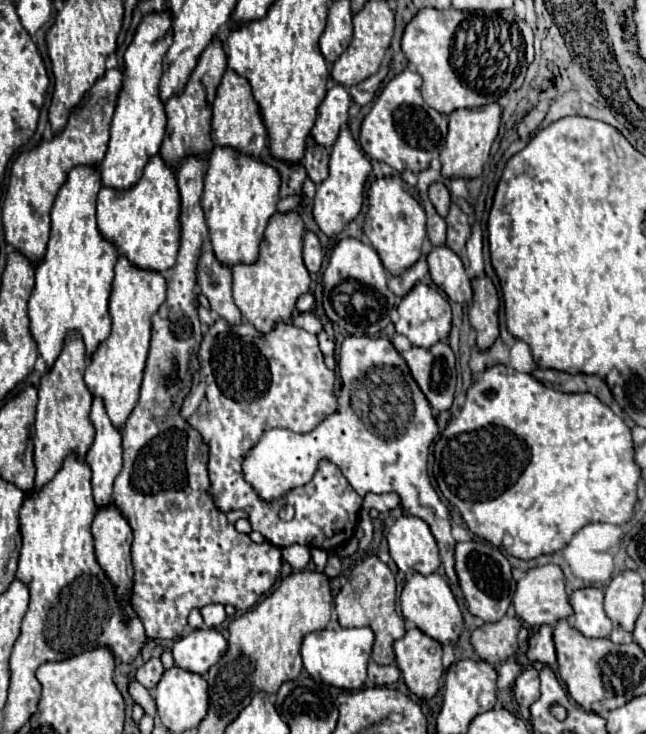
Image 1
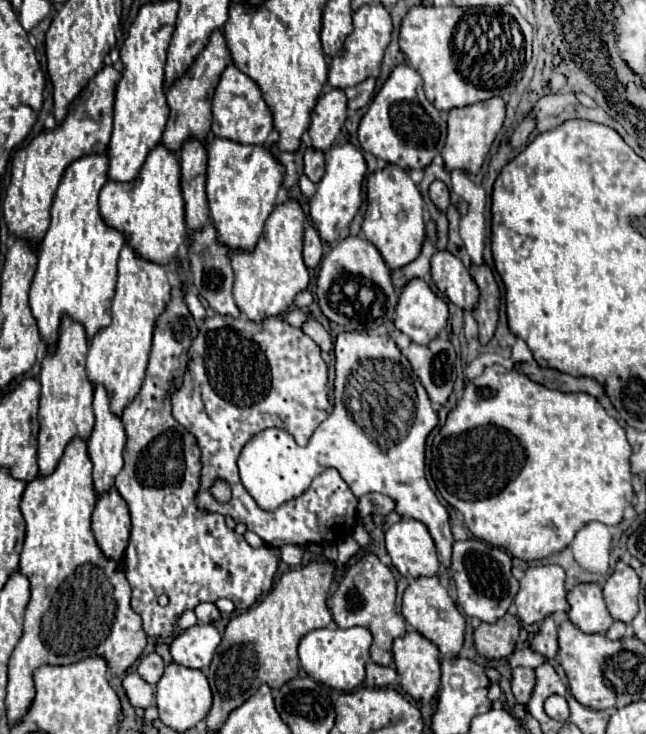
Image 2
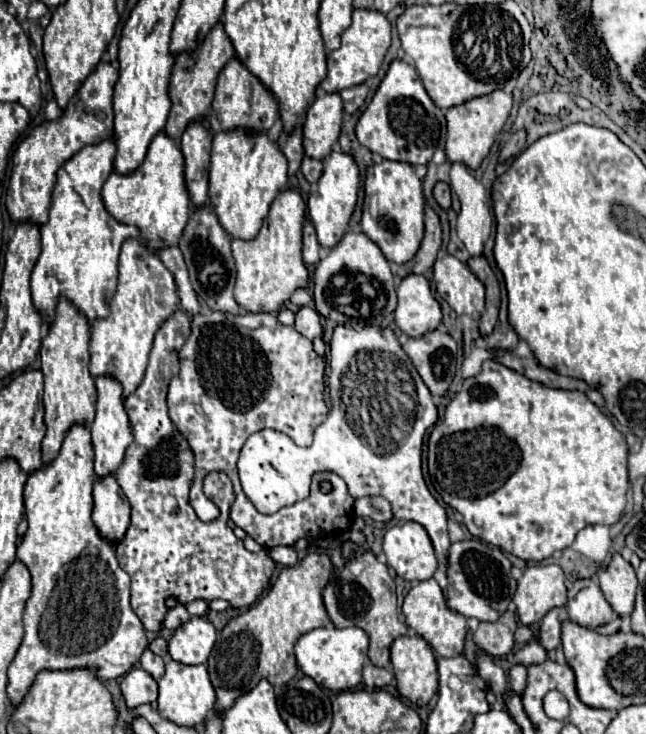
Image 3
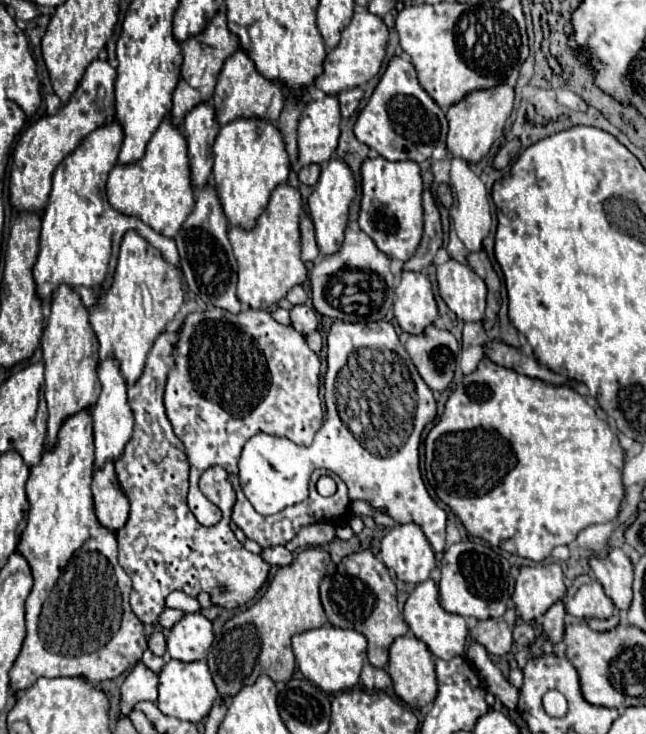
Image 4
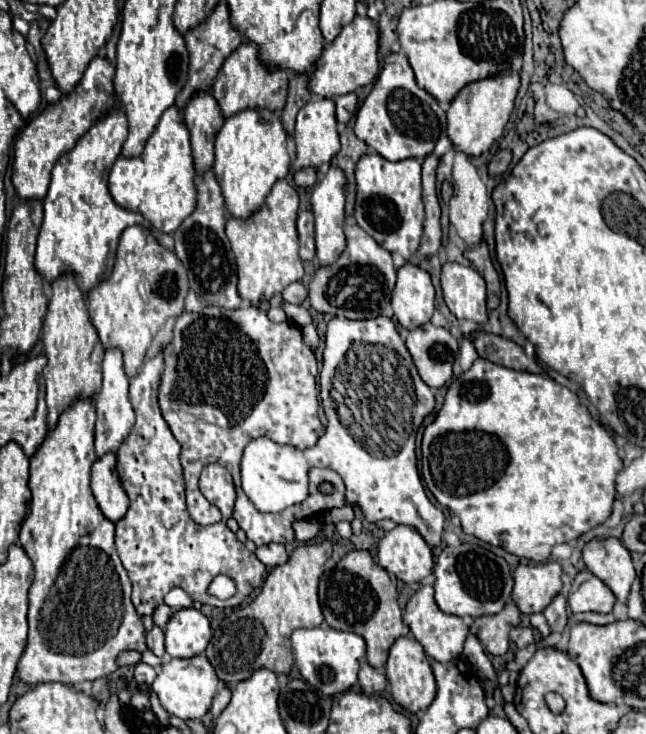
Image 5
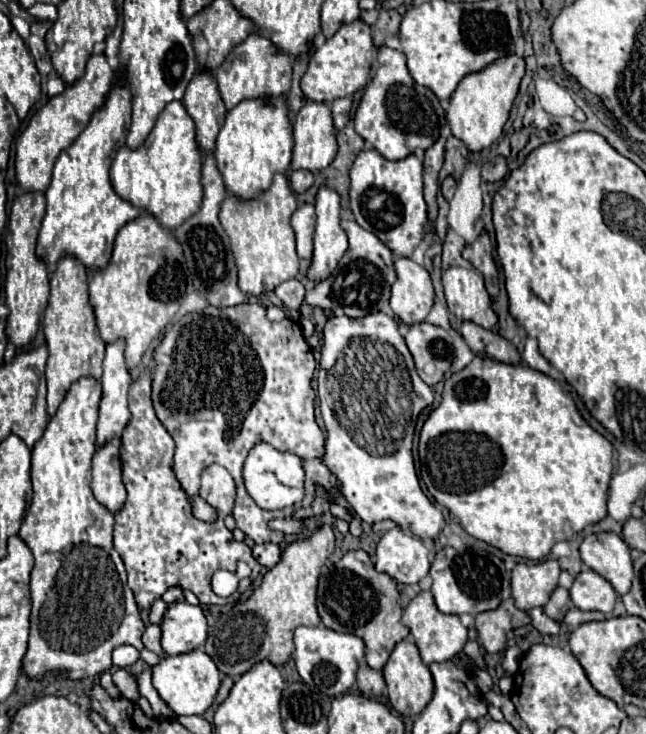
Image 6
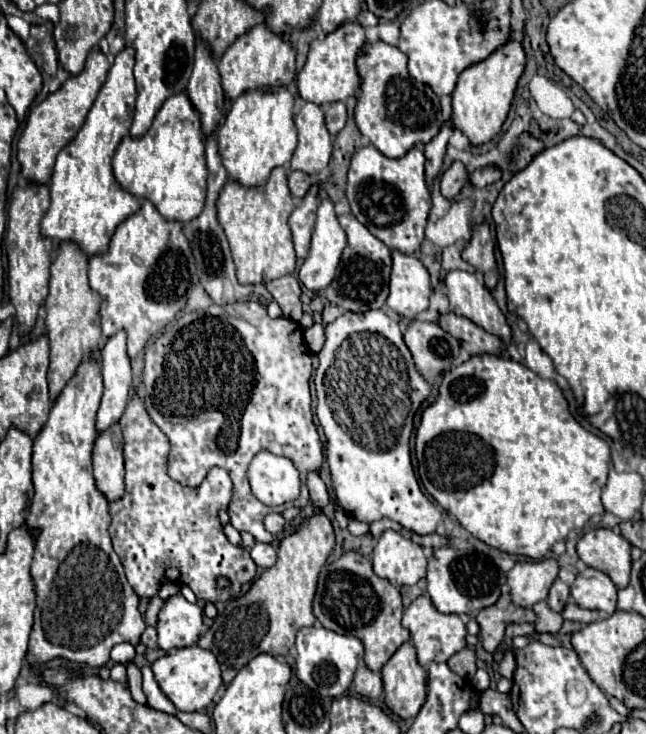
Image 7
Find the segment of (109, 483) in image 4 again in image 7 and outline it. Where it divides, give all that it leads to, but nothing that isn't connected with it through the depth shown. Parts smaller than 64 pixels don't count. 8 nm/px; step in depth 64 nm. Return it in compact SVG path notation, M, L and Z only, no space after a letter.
M114 422L108 430L100 432L92 452L96 486L108 500L124 494L124 460L122 460L122 430Z

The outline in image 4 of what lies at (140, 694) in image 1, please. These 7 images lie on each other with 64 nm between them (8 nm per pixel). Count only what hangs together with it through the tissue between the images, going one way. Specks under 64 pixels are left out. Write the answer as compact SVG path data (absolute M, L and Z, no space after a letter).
M138 662L134 670L126 676L124 684L120 686L120 712L130 714L134 704L140 700L156 702L158 698L156 684L158 684L158 676L148 666Z

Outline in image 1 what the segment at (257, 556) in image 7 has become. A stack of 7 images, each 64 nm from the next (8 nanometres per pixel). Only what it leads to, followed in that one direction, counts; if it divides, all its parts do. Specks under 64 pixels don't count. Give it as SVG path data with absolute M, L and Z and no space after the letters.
M292 544L282 548L282 558L294 568L294 570L302 570L306 568L308 560L310 560L310 550L308 546L300 546L300 544Z

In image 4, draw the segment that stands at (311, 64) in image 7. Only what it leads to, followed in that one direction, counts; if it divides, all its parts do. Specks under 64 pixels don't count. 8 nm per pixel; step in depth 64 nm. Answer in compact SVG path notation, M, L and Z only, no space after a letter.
M356 12L352 16L352 22L344 28L340 44L328 50L324 58L324 72L316 76L314 86L328 96L338 96L344 90L352 90L366 84L378 74L382 66L382 60L386 54L386 42L388 42L388 28L382 22L382 18L370 12Z

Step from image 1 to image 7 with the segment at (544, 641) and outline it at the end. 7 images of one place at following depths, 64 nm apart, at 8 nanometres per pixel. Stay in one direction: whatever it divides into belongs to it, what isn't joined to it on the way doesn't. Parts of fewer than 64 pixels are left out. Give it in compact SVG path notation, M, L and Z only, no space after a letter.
M556 578L554 584L552 584L552 588L550 588L550 596L548 596L548 606L550 606L550 610L562 612L564 604L568 602L568 598L570 598L570 586L564 584L560 578Z

